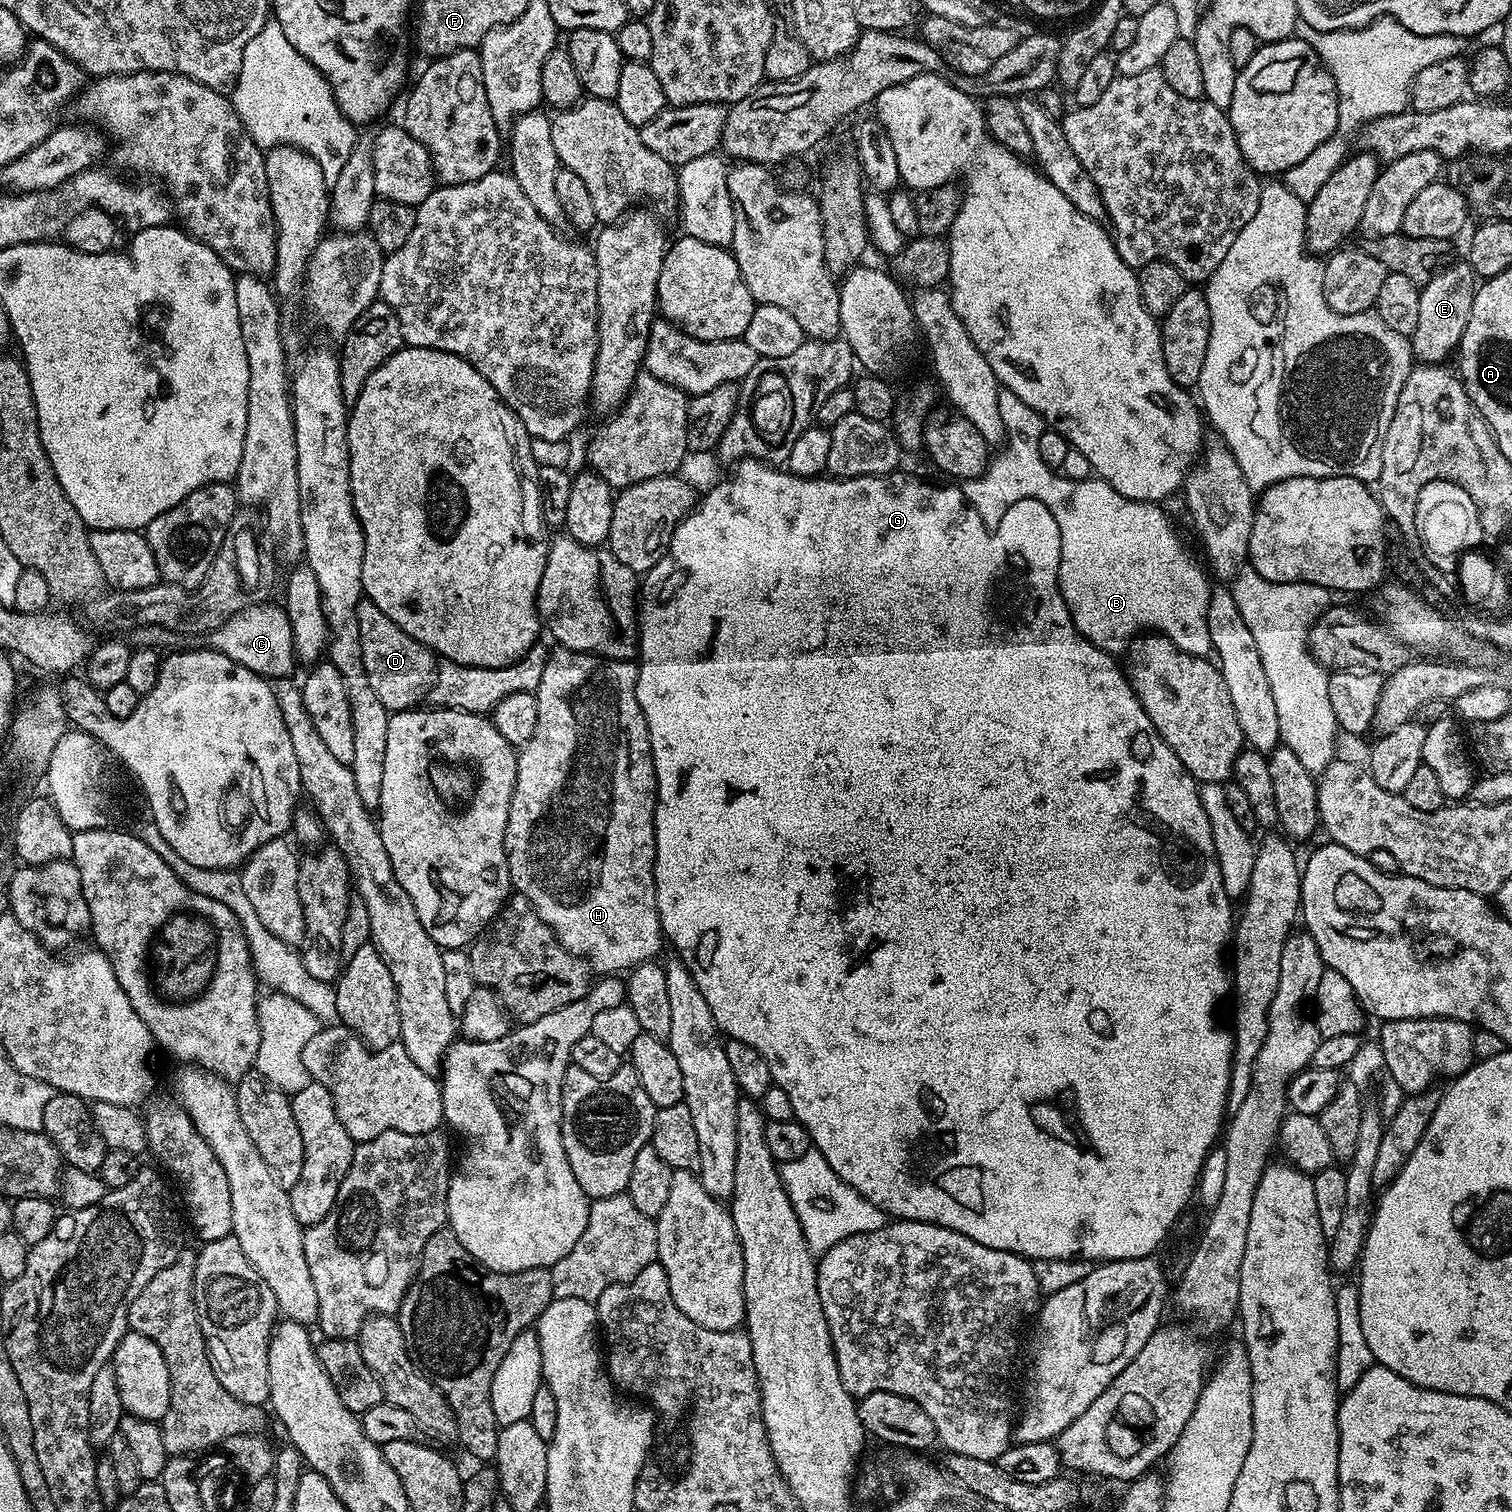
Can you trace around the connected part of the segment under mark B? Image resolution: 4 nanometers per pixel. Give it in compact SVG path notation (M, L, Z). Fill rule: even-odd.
M1001 387L998 394L998 411L1002 413L1002 426L1004 427L1004 435L1006 443L999 449L1000 452L991 457L988 462L988 471L986 473L986 481L988 480L988 488L976 488L980 486L968 486L964 488L964 497L968 499L968 503L972 505L974 510L978 510L978 514L982 518L982 522L988 528L996 528L998 522L1002 522L1002 514L1006 514L1006 510L1010 506L1014 506L1014 502L1022 502L1022 498L1034 498L1038 502L1042 502L1042 506L1046 506L1046 510L1050 510L1050 514L1054 514L1054 522L1058 522L1058 530L1062 534L1062 554L1060 555L1060 593L1066 602L1066 606L1072 612L1072 621L1074 626L1079 628L1080 633L1093 644L1106 646L1107 651L1113 654L1119 654L1120 651L1129 647L1133 638L1139 637L1145 630L1151 630L1153 633L1168 637L1170 642L1174 642L1174 646L1180 652L1185 652L1191 656L1207 657L1213 651L1210 631L1207 630L1207 606L1214 601L1212 588L1208 585L1210 576L1202 567L1201 561L1188 553L1186 545L1180 541L1180 536L1176 533L1174 525L1168 521L1168 516L1163 512L1161 505L1156 502L1145 502L1143 500L1131 500L1122 494L1118 494L1118 490L1114 490L1107 482L1099 478L1091 478L1092 480L1071 480L1068 476L1060 476L1057 469L1045 468L1038 456L1038 438L1046 430L1046 421L1043 416L1039 416L1034 409L1026 406L1026 402L1022 402L1022 398L1018 398L1018 394L1014 394L1008 388Z

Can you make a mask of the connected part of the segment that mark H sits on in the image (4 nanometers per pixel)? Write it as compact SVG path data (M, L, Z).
M557 647L549 651L546 670L542 670L542 682L536 687L538 702L538 726L534 734L516 753L516 781L510 814L506 822L504 849L508 855L508 869L512 887L525 900L532 903L532 909L550 926L558 942L571 956L581 956L587 960L596 974L620 974L636 965L657 959L660 947L665 947L664 926L660 922L660 912L656 909L656 879L654 878L654 858L656 857L656 835L654 834L654 814L656 813L656 775L652 765L650 750L650 730L638 706L636 697L637 665L630 660L608 660L593 652L575 652L569 648Z

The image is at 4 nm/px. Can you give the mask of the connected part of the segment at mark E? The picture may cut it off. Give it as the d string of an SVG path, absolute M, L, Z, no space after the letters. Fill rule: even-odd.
M1466 262L1449 263L1430 278L1430 282L1423 284L1418 298L1418 326L1414 326L1412 341L1412 355L1420 364L1443 365L1452 352L1457 351L1460 339L1466 330L1466 322L1470 322L1470 306L1474 306L1474 294L1478 287L1478 277Z

